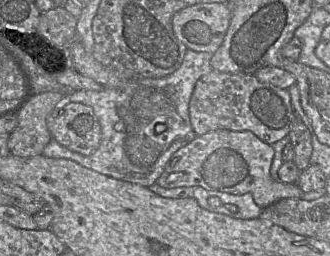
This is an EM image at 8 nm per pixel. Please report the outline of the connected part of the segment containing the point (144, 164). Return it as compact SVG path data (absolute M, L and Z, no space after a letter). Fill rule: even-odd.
M188 49L180 67L174 73L165 77L137 79L130 81L122 88L66 92L67 101L83 103L93 109L101 126L100 145L94 153L86 156L67 149L52 138L45 146L42 154L49 158L65 158L75 161L86 168L115 179L145 187L152 186L163 173L172 155L197 136L190 121L189 103L198 79L212 70L211 57L212 54L208 52ZM157 123L164 124L166 129L162 132L156 132L155 125Z

